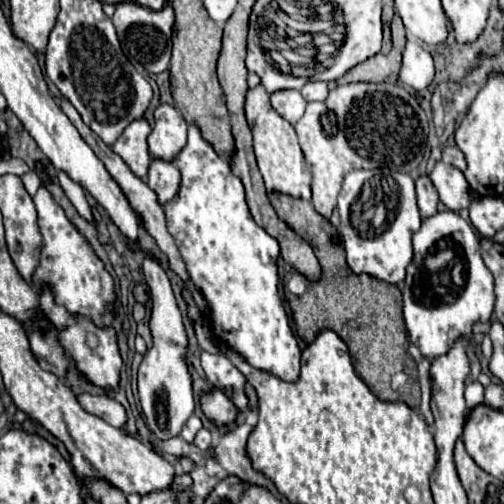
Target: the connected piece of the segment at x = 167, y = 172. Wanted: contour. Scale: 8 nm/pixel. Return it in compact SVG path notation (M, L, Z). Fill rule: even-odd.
M154 159L150 163L148 175L146 175L146 183L158 195L158 203L166 205L178 193L180 173L178 173L174 163L166 163L166 161L156 161Z

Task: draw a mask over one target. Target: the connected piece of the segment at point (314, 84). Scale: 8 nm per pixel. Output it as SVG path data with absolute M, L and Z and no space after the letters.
M308 81L300 93L306 101L324 101L328 95L328 85L324 81Z

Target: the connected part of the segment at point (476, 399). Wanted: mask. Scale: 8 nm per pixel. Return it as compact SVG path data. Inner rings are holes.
M472 381L470 385L466 385L466 391L464 391L464 399L466 399L466 405L472 409L476 405L480 405L484 401L484 387L478 383L478 381Z

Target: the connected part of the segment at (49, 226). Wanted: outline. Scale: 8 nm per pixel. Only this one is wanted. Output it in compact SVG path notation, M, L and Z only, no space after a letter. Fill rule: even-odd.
M42 185L34 203L38 209L38 229L42 235L38 267L32 275L32 287L36 293L42 293L42 287L50 287L56 305L64 305L68 313L90 317L98 327L110 327L116 319L116 289L114 279L106 271L102 259L92 249L90 241L76 229L76 225L66 217L64 209L54 201L52 193Z

